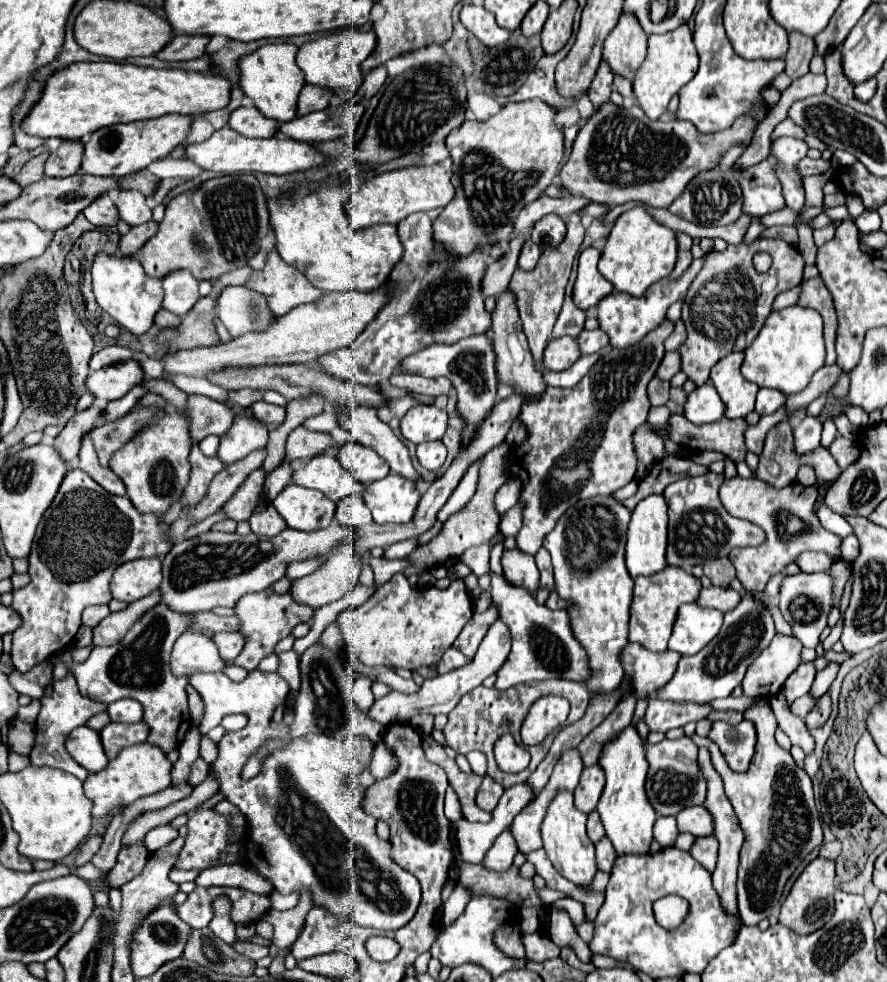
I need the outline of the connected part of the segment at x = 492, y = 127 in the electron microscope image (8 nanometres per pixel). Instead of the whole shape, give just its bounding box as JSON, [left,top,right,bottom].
[434,98,564,252]

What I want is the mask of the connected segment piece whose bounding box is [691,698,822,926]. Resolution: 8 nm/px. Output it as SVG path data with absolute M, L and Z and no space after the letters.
M754 698L754 704L744 712L756 728L758 742L756 754L750 762L750 768L744 774L728 770L718 746L707 737L696 733L692 740L700 747L707 747L712 754L712 764L724 780L724 790L734 806L734 812L744 830L744 846L740 850L740 868L738 868L738 912L746 926L758 924L768 916L772 906L780 900L784 884L796 870L796 866L822 844L822 826L812 794L812 780L804 770L796 768L794 758L784 750L776 738L776 716L768 698Z

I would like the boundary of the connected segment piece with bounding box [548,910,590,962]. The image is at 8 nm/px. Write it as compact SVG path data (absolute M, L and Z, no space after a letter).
M562 910L548 912L548 936L554 938L554 942L560 948L574 950L582 962L590 962L590 948L588 948L588 944L582 942L582 938L578 938L578 934L574 930L576 928L566 912L562 912Z

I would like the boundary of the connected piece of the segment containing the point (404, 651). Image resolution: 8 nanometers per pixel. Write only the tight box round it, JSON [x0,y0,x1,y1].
[338,572,472,670]

